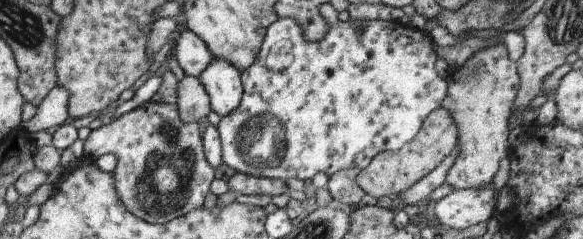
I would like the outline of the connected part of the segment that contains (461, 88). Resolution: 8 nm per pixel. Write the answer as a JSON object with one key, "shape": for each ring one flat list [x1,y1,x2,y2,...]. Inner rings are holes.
{"shape":[[503,43,475,52,463,65,451,65,446,77,448,90,442,107,452,113,458,129,457,157,446,175,454,190,493,184,499,161,510,151,508,117,520,90,518,65,509,59]]}

